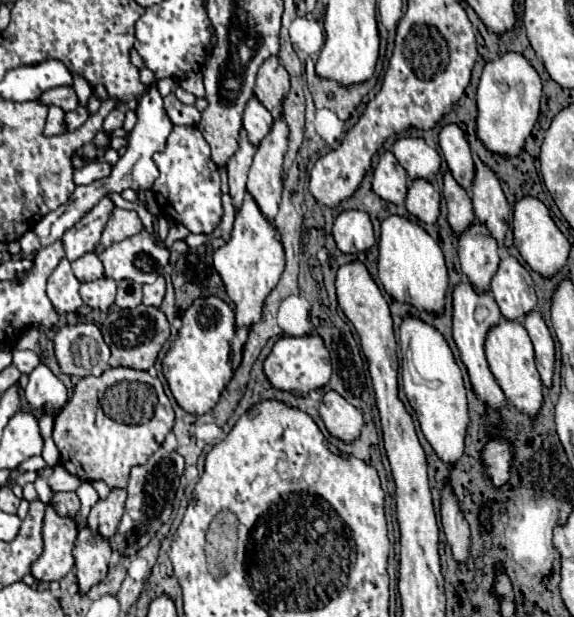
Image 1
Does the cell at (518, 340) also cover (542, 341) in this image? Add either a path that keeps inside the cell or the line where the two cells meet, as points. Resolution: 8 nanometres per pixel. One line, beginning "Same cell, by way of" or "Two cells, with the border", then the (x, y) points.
Two cells, with the border (521, 322), (523, 324), (523, 327), (527, 329), (529, 337), (531, 338), (535, 352), (537, 371), (539, 372), (542, 384), (544, 385), (544, 389)

